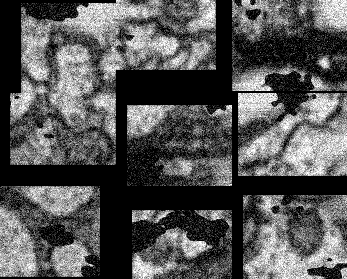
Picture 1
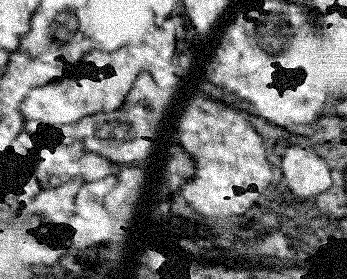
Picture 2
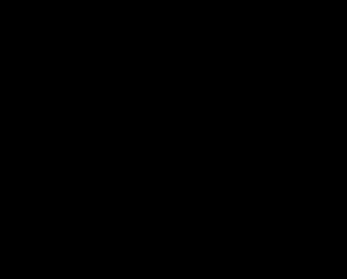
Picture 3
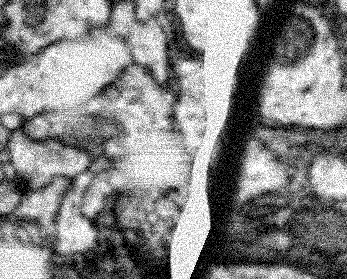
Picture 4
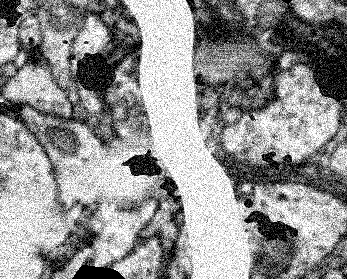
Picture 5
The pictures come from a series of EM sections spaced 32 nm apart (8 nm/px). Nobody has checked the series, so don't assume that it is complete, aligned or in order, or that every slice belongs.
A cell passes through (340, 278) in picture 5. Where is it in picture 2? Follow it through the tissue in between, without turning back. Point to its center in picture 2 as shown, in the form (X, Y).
(340, 24)

